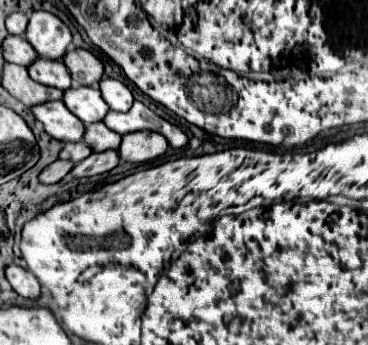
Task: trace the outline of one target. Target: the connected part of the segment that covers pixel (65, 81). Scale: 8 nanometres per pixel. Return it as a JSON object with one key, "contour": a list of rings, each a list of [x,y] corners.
{"contour":[[[37,59],[33,65],[27,67],[31,79],[37,83],[43,83],[47,87],[57,87],[61,91],[71,87],[71,75],[63,61],[51,61],[51,59]]]}

